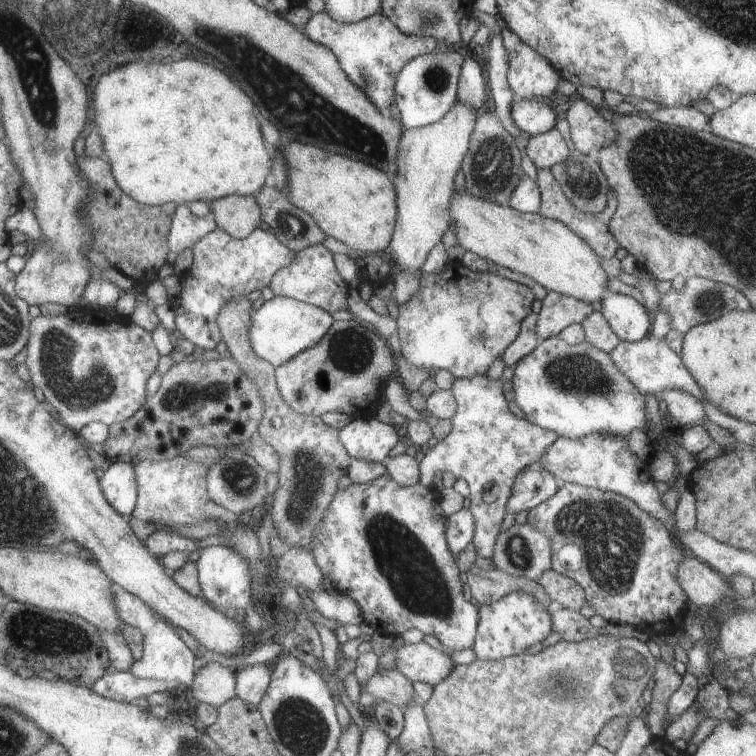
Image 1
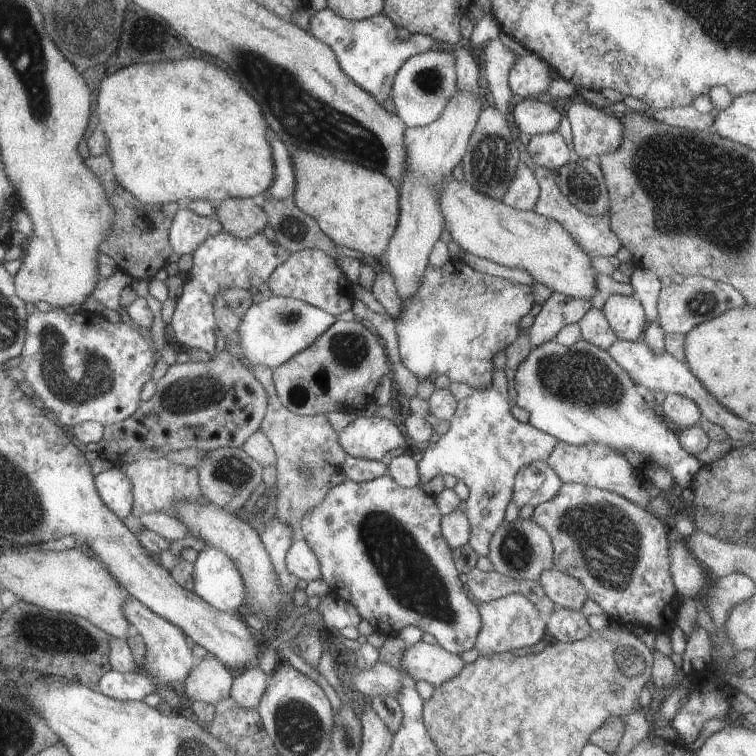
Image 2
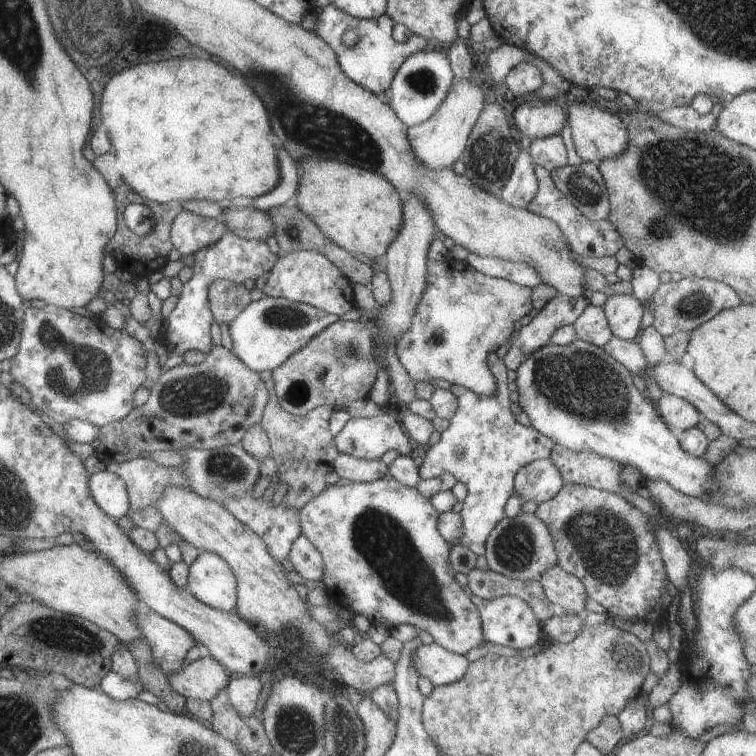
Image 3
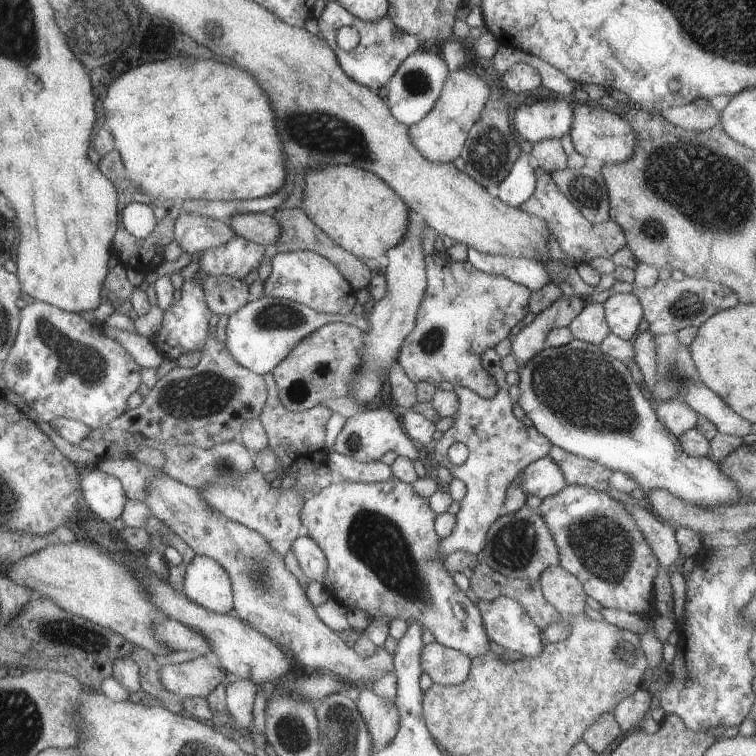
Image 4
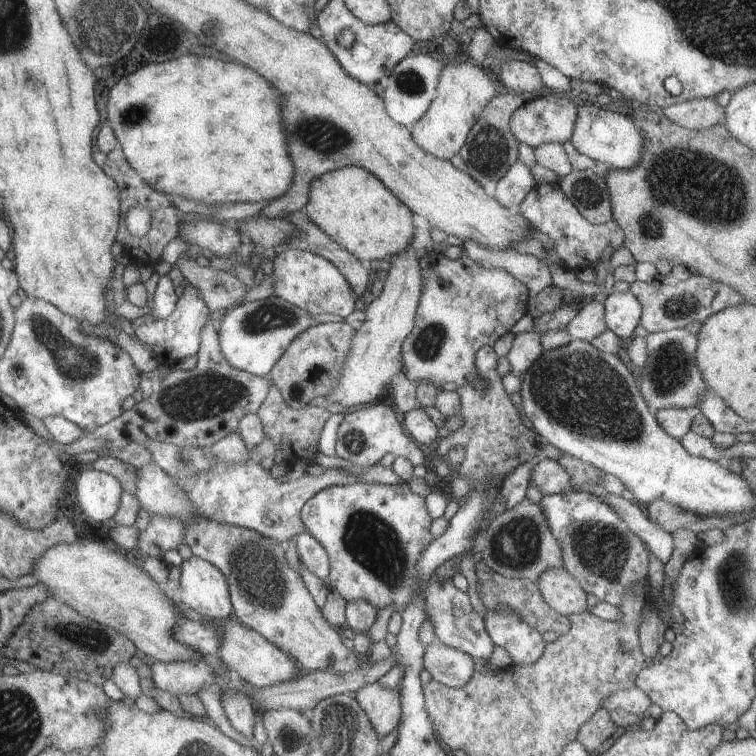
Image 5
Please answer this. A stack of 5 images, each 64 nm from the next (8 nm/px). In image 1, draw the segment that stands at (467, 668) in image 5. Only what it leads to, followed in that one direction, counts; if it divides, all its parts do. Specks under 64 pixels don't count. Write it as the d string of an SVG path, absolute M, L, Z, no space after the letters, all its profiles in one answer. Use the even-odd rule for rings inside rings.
M425 642L403 644L395 652L395 660L395 670L411 684L421 682L429 684L431 688L435 688L455 668L445 652L435 650Z

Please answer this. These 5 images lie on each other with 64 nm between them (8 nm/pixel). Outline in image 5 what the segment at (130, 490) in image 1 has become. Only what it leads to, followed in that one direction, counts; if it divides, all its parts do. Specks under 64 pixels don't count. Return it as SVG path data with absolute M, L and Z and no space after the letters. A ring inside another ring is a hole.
M81 468L79 476L75 478L77 506L87 516L87 522L91 522L93 526L113 518L119 506L121 492L121 482L105 472Z

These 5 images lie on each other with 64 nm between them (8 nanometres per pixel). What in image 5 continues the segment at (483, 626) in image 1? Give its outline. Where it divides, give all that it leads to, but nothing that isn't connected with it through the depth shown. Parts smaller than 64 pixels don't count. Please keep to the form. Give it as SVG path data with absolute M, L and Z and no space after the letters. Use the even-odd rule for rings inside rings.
M511 608L487 610L483 620L491 642L509 652L509 656L513 658L511 664L529 666L543 654L543 634L525 624L525 620L519 618Z

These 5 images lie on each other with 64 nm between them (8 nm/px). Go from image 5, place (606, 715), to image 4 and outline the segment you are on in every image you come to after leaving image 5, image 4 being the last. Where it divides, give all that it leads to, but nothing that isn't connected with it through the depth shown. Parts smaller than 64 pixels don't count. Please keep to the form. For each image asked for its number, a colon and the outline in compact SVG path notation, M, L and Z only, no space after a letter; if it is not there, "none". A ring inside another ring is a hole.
4: M601 714L599 720L583 732L581 742L585 742L593 752L601 754L601 752L605 752L615 740L623 738L621 734L625 734L625 732L619 728L615 716L613 716L613 714Z

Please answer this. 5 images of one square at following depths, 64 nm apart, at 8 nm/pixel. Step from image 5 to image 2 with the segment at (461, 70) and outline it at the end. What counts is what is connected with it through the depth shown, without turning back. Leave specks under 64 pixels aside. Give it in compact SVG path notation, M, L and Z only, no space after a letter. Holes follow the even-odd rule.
M455 92L441 110L439 118L421 128L407 128L403 134L405 144L405 174L397 184L399 188L399 216L395 232L383 252L381 264L391 274L395 292L401 302L411 300L423 282L423 272L429 268L429 254L433 244L441 240L443 218L439 214L439 184L461 162L467 150L469 136L475 122L485 108L483 100L469 92Z

